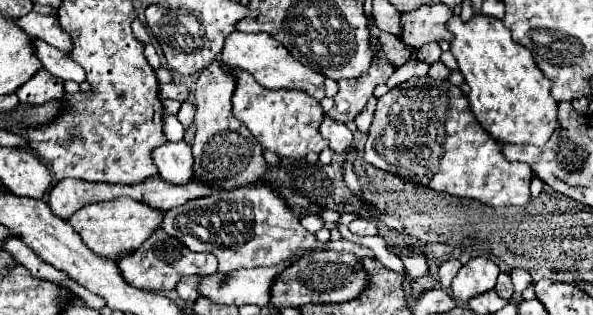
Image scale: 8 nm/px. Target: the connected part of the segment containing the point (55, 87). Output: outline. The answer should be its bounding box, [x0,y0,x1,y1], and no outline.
[17,68,65,104]

